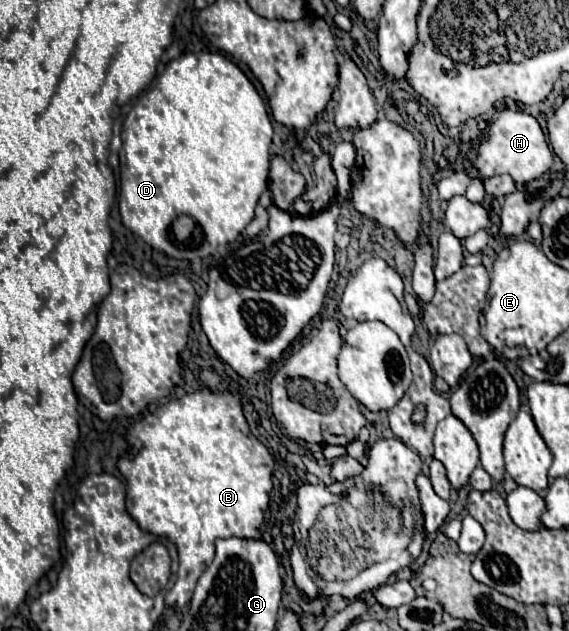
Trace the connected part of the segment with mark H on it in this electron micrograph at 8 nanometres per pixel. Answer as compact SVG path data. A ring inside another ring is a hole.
M505 109L499 115L499 119L489 125L489 137L481 141L473 167L479 171L481 179L507 173L513 177L515 183L521 185L521 183L539 179L543 173L547 173L553 167L553 151L549 149L545 135L541 131L541 125L533 115Z

